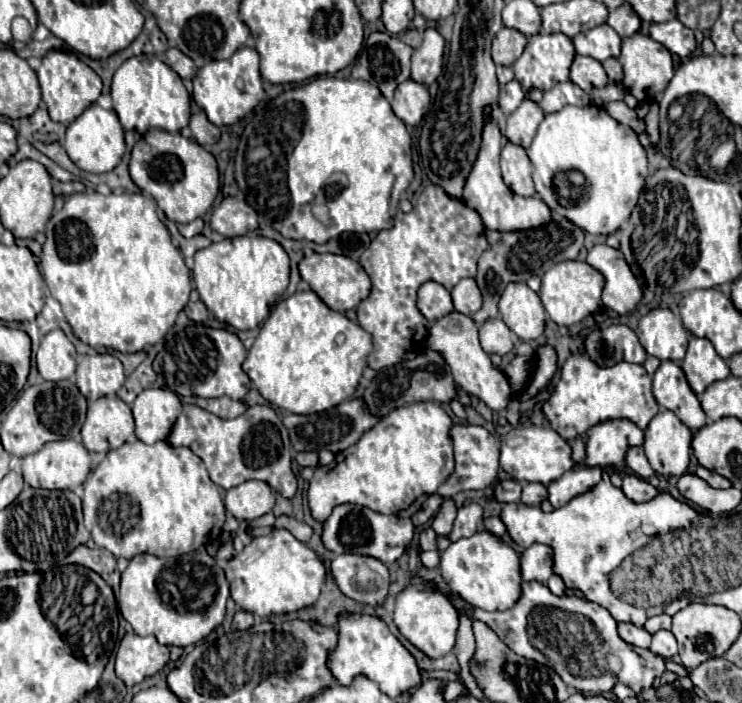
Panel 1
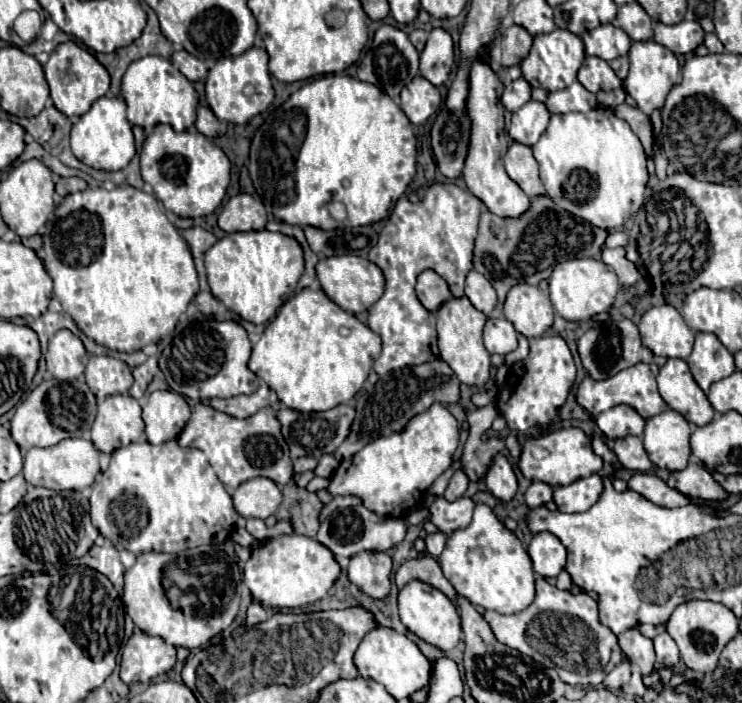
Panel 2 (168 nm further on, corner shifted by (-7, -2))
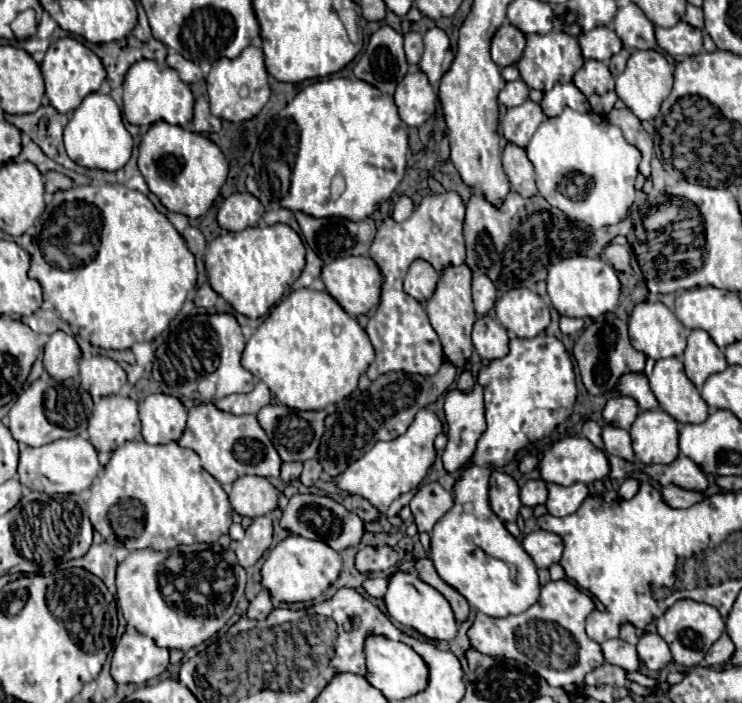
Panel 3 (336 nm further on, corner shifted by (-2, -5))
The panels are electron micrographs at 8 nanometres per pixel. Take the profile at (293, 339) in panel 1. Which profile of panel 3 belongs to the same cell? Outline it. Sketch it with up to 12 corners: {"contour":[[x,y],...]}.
{"contour":[[328,292],[280,300],[242,366],[280,404],[324,410],[372,362]]}

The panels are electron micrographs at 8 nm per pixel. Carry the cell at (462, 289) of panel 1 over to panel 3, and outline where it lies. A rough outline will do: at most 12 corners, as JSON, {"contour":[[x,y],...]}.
{"contour":[[488,276],[472,278],[472,300],[478,316],[494,306],[496,288]]}

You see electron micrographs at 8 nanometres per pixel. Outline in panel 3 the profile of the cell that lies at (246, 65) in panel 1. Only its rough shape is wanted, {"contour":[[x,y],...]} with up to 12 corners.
{"contour":[[260,48],[206,76],[212,114],[254,118],[270,98]]}

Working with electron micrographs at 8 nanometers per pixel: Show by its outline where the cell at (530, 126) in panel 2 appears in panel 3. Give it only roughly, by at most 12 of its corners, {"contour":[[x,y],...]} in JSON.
{"contour":[[536,102],[510,108],[504,138],[524,148],[538,130],[542,108]]}

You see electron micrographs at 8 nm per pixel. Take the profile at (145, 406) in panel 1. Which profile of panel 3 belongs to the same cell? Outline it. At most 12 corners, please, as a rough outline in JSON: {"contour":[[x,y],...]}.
{"contour":[[150,394],[138,408],[148,444],[176,442],[186,408],[168,394]]}

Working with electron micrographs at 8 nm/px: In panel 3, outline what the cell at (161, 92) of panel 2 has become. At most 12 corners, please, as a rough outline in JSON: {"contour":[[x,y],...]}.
{"contour":[[136,62],[124,78],[130,124],[188,126],[194,94],[176,70]]}

